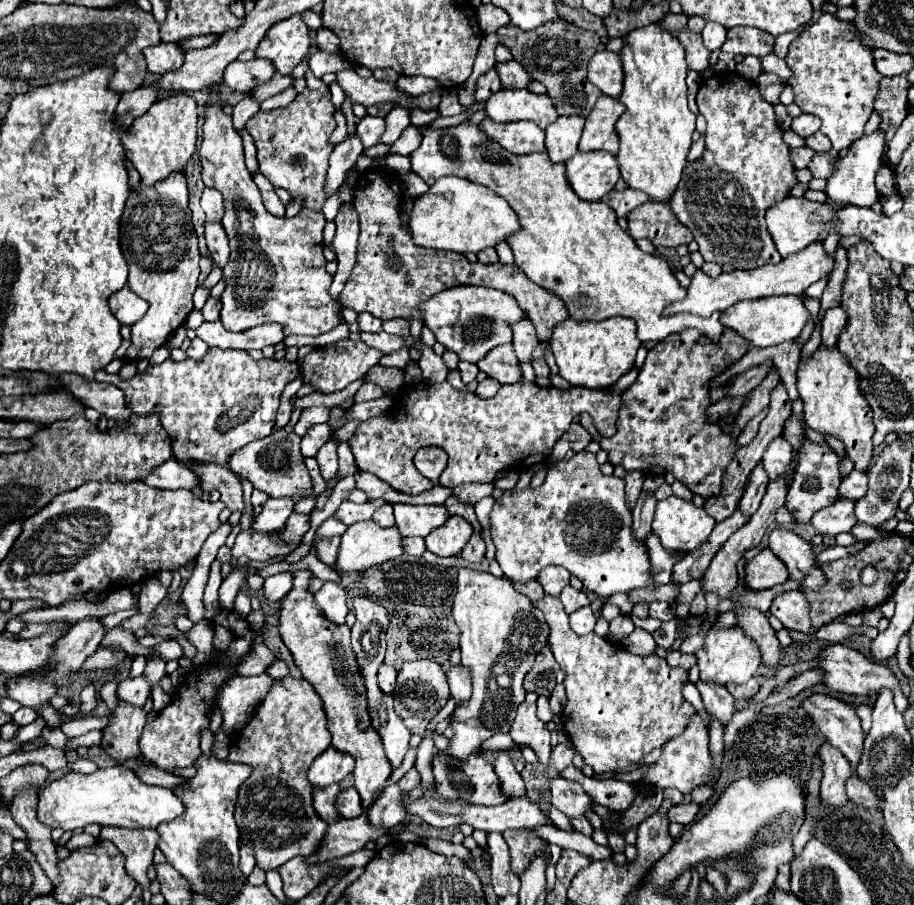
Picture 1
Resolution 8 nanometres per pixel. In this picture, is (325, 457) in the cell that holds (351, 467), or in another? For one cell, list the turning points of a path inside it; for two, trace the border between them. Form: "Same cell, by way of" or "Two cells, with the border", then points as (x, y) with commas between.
Two cells, with the border (338, 479), (339, 465), (337, 450), (339, 442)

